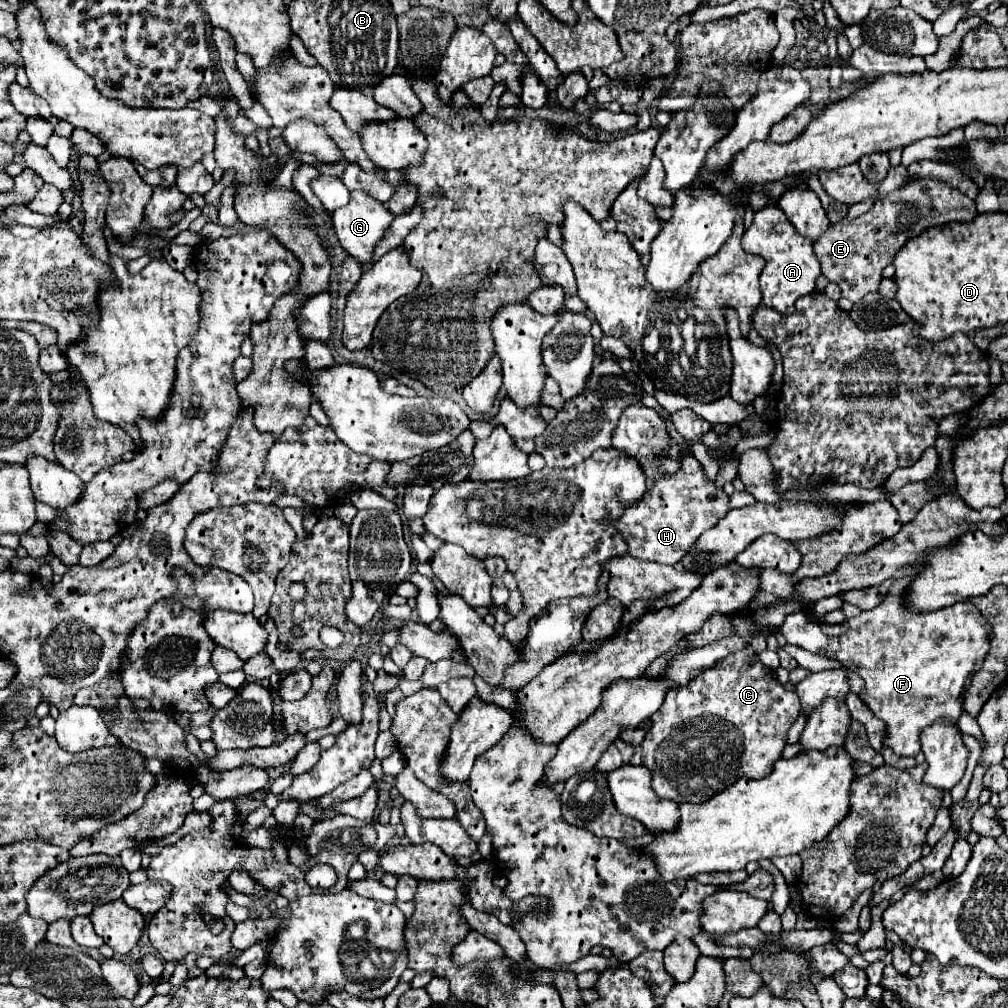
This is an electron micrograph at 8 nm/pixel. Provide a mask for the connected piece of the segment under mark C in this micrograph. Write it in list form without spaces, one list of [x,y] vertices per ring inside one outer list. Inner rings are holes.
[[[752,647],[724,657],[712,669],[704,669],[686,687],[668,691],[660,711],[652,715],[652,727],[642,741],[642,765],[652,773],[652,789],[662,799],[676,803],[704,803],[714,793],[736,783],[740,777],[762,779],[772,771],[786,745],[786,733],[800,715],[798,695],[784,689],[774,671],[766,669]]]

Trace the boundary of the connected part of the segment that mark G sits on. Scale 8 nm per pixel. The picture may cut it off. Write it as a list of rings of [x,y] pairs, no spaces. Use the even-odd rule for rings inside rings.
[[[350,191],[348,205],[332,211],[332,225],[338,235],[340,245],[362,265],[370,263],[376,243],[382,239],[382,235],[386,233],[386,229],[390,227],[392,221],[394,221],[394,217],[392,217],[392,213],[388,213],[384,203],[372,199],[370,193],[364,193],[364,191]]]

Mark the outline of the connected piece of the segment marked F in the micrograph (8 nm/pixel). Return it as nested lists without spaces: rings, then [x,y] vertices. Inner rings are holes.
[[[912,579],[892,581],[884,601],[870,611],[862,611],[858,617],[846,619],[842,623],[844,633],[840,635],[826,635],[820,623],[806,619],[804,611],[790,613],[780,627],[788,643],[838,659],[844,667],[856,669],[864,679],[864,689],[858,697],[886,723],[884,747],[904,757],[916,757],[920,753],[920,733],[938,717],[952,721],[960,717],[964,685],[980,669],[988,653],[990,633],[990,625],[970,603],[956,603],[932,613],[908,611],[902,603],[902,591]]]

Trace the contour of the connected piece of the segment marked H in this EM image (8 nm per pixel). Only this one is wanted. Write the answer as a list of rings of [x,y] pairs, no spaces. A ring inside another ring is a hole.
[[[680,453],[680,469],[676,473],[662,473],[652,491],[646,491],[636,505],[624,509],[620,521],[612,521],[624,541],[628,543],[628,553],[644,561],[656,561],[666,565],[676,565],[684,553],[696,543],[696,537],[706,529],[712,529],[720,517],[728,513],[730,497],[720,489],[708,475],[704,467],[692,453]]]

